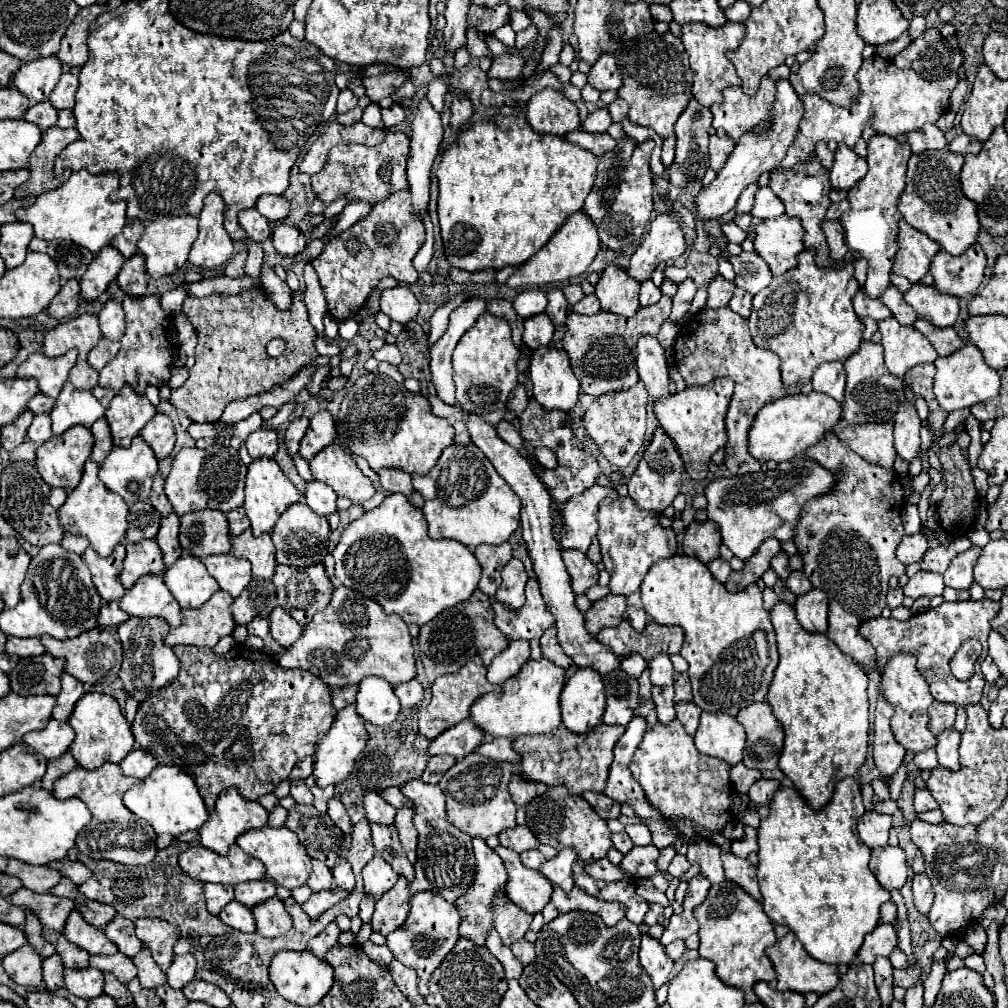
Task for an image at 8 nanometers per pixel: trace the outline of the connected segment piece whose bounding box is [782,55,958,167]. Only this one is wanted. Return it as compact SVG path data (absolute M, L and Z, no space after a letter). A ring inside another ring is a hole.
M874 55L862 63L860 71L856 73L856 81L860 91L848 107L832 105L830 101L824 101L822 97L816 97L812 93L806 93L802 97L804 117L798 125L794 145L788 147L782 167L792 167L794 163L806 161L808 157L812 157L816 141L826 141L826 143L836 141L836 143L846 143L848 147L854 147L862 131L870 125L878 133L898 137L898 135L906 135L910 131L922 129L926 123L936 123L940 115L948 111L950 93L958 83L958 75L952 73L948 79L942 79L942 81L926 81L920 75L912 73L912 69L908 71L898 69L896 65L892 65L892 61Z

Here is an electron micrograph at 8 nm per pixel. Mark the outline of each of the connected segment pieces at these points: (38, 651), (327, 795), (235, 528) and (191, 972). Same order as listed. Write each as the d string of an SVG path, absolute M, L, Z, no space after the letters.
M8 637L6 641L6 653L14 653L18 657L36 657L36 655L44 655L44 647L40 643L40 639L16 639L16 637Z
M314 785L310 791L312 791L312 795L314 795L314 807L320 809L320 811L326 811L326 805L328 805L328 801L330 801L332 795L334 795L334 787L322 789L322 787Z
M242 507L230 511L226 517L228 517L228 523L230 523L230 535L236 537L236 535L244 533L246 529L250 529L250 521L248 521L246 511Z
M192 953L174 957L172 965L170 965L168 971L166 971L168 985L170 985L172 989L182 989L184 985L188 985L188 981L194 979L194 975L196 975L196 961L194 961Z

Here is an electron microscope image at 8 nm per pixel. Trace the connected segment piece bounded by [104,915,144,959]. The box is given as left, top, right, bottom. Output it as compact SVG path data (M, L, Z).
M116 915L114 921L110 921L106 927L104 927L104 933L106 937L118 947L120 953L124 953L126 957L134 957L144 945L140 939L136 939L136 933L134 933L134 923Z

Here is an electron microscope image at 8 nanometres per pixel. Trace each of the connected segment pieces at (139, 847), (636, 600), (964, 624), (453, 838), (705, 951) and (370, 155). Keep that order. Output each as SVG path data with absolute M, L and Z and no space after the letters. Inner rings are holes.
M104 763L96 771L86 771L82 767L76 767L68 775L56 779L56 783L54 783L54 797L56 799L64 801L64 799L78 797L80 801L84 801L92 809L92 815L94 815L90 825L76 839L76 847L80 853L84 853L96 861L108 859L108 861L116 861L122 865L148 865L148 863L152 863L152 859L156 855L156 845L154 845L156 833L150 829L150 825L146 821L140 821L136 815L132 815L122 803L124 791L130 789L132 785L138 785L138 783L140 783L140 779L124 777L122 769L116 763Z
M618 497L618 499L604 499L600 503L600 509L596 511L598 519L598 541L602 549L602 561L606 565L606 571L610 573L610 591L614 595L622 595L628 601L628 621L632 627L642 633L646 623L650 621L644 613L642 601L640 601L640 583L648 569L666 557L674 557L678 551L676 533L672 529L666 529L658 523L656 513L640 509L630 497Z
M980 599L980 601L960 601L960 603L942 603L936 609L928 609L920 615L912 615L908 621L898 621L894 617L884 619L868 619L860 625L860 635L868 639L874 647L876 663L878 667L886 665L892 655L896 653L912 653L916 657L916 667L924 675L924 679L930 685L930 693L934 695L936 701L942 703L954 703L962 709L968 705L976 705L982 699L982 689L984 689L984 675L972 675L968 681L950 681L950 659L954 657L956 649L962 645L962 641L974 637L982 643L982 653L980 661L986 659L988 655L988 633L990 633L990 623L994 615L1000 611L1000 605L992 599Z
M410 779L402 785L404 797L414 803L414 827L418 831L418 861L414 865L416 877L412 883L412 895L416 891L432 891L440 893L444 899L454 903L474 881L476 873L476 857L472 853L472 839L458 831L454 825L446 821L444 795L438 785L428 785L422 779Z
M724 881L710 887L708 899L694 909L694 917L700 923L700 947L698 953L704 959L710 959L716 965L716 975L730 987L738 987L744 991L746 1003L758 1003L760 999L754 993L754 985L758 981L766 981L768 985L776 985L776 973L766 957L764 949L776 943L774 925L768 915L762 911L762 905L754 901L744 889L740 889L732 881Z
M384 128L386 136L384 143L376 147L366 145L336 145L328 153L328 161L324 169L316 175L312 175L312 191L316 197L330 205L338 197L346 197L348 203L352 201L366 201L370 205L376 205L390 197L392 193L400 189L408 189L406 165L409 155L409 137L400 131L391 132Z

